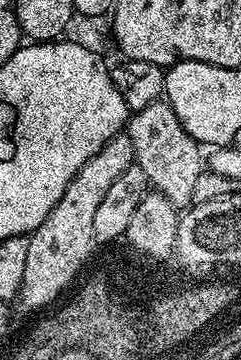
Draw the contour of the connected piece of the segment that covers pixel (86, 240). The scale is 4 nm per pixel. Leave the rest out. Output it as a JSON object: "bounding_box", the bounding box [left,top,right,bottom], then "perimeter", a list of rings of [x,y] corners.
{"bounding_box":[17,133,135,311],"perimeter":[[[125,133],[114,135],[69,181],[69,189],[53,205],[49,217],[41,221],[36,231],[27,239],[27,256],[25,257],[25,277],[21,281],[21,289],[17,296],[27,311],[35,311],[38,307],[47,307],[75,278],[79,270],[87,263],[91,255],[91,247],[96,246],[93,237],[93,217],[101,205],[101,197],[109,190],[109,185],[125,173],[135,162],[133,143]]]}

